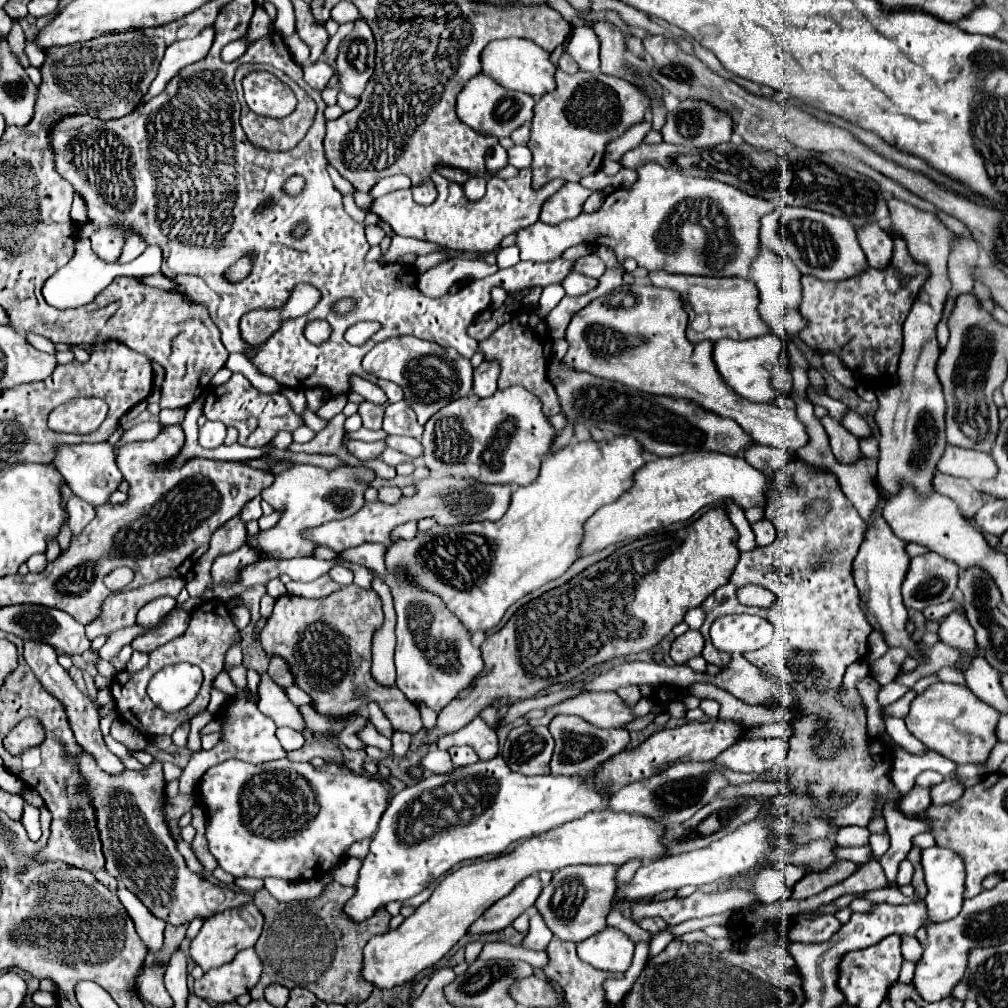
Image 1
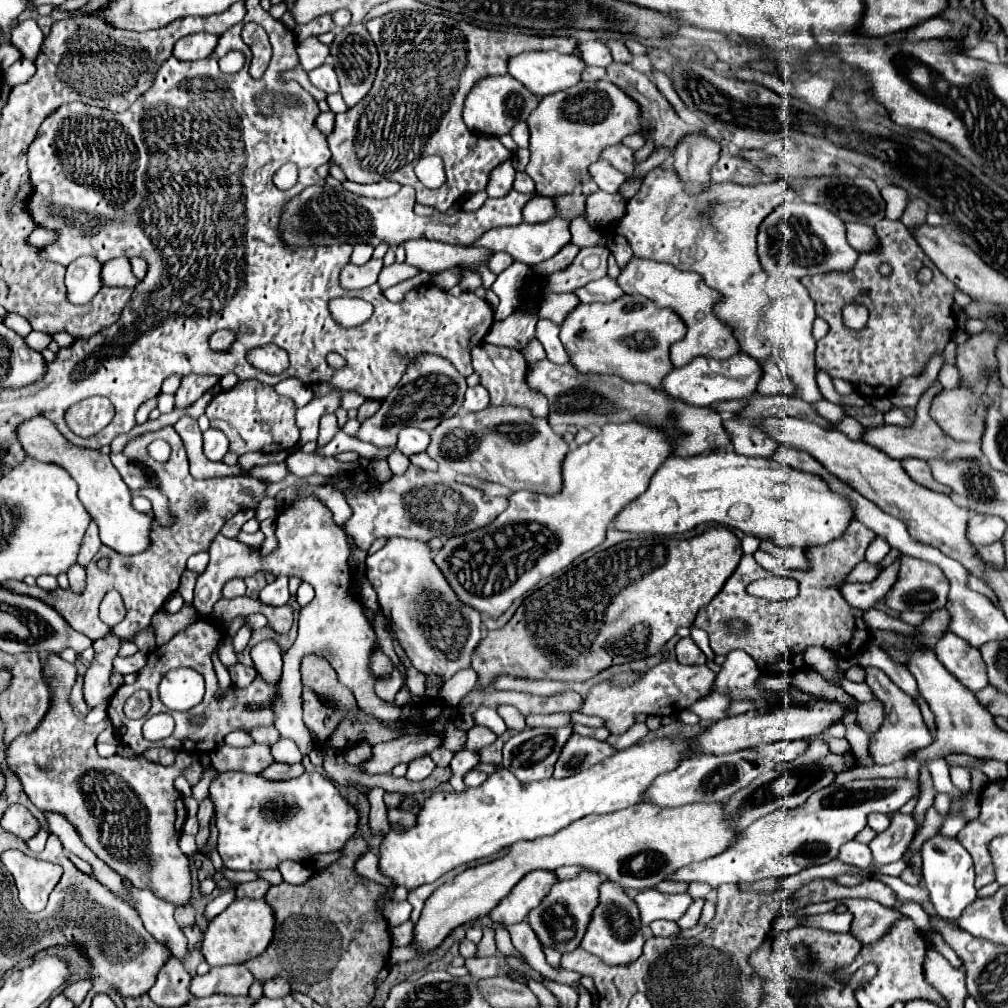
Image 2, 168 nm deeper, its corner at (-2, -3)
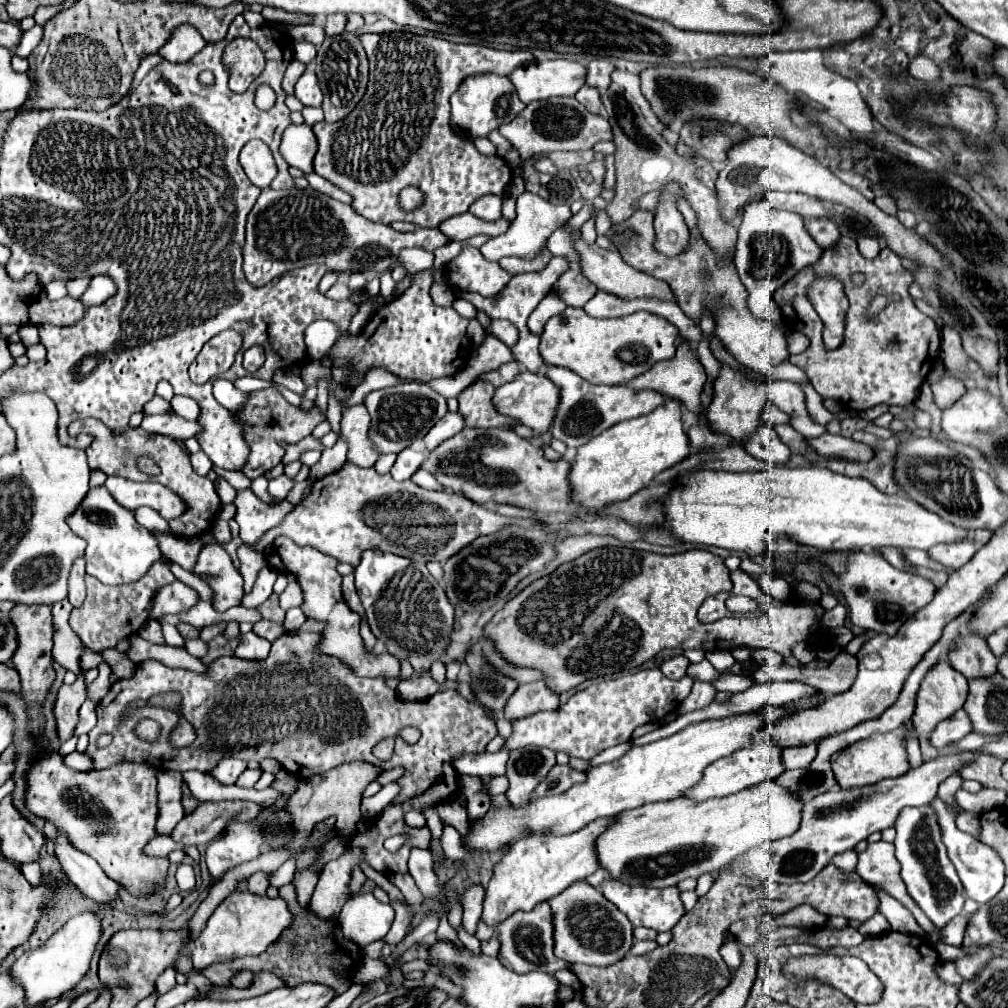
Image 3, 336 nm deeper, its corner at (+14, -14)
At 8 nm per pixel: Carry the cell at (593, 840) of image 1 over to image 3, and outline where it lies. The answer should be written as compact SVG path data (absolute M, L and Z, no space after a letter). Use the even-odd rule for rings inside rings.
M768 780L760 786L748 788L740 794L712 798L708 802L692 802L688 798L676 798L666 802L644 804L634 810L626 810L618 814L600 838L596 840L596 856L604 870L610 872L610 878L628 886L650 886L650 888L666 888L674 886L684 878L698 878L706 872L724 868L738 854L750 850L752 846L760 846L770 840L784 838L796 832L800 824L800 804L788 790L780 790L774 780Z

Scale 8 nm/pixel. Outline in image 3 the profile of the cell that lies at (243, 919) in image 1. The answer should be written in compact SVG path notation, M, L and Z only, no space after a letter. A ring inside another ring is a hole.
M248 892L230 894L210 916L202 934L194 940L192 964L196 972L202 972L206 966L214 962L230 962L242 956L258 956L262 954L284 928L292 924L292 912L288 910L282 898L256 896Z

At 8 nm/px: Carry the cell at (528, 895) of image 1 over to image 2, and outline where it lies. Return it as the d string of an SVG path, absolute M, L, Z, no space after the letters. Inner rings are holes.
M530 871L512 887L512 891L490 911L492 921L508 927L514 923L520 923L526 919L526 915L540 905L540 901L550 893L552 885L558 883L558 877L554 871Z

